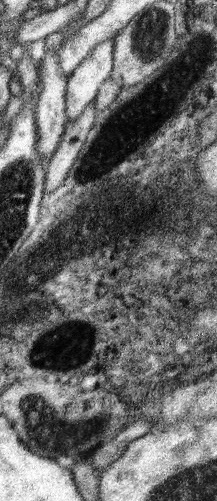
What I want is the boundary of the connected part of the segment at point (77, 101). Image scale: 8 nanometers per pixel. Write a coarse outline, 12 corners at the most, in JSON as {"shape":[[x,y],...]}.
{"shape":[[113,38],[67,78],[65,130],[111,78]]}

